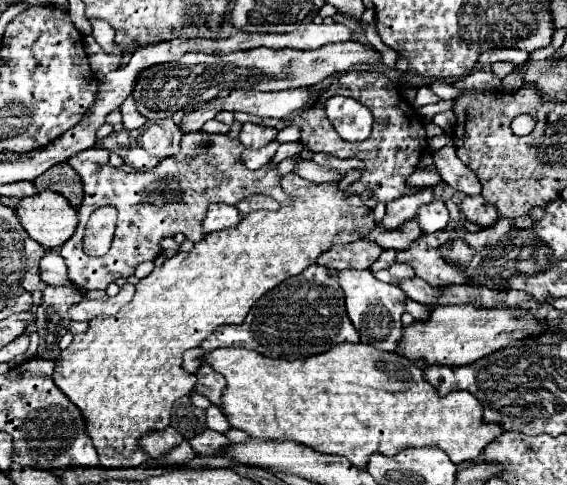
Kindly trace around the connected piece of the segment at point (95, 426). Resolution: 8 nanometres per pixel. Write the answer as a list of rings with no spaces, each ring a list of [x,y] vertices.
[[[287,174],[283,176],[281,180],[281,188],[285,190],[285,194],[289,194],[291,198],[291,204],[281,204],[279,210],[271,212],[271,210],[255,210],[255,212],[249,212],[237,226],[233,228],[225,228],[221,232],[211,232],[211,234],[205,234],[199,242],[195,242],[195,248],[191,252],[177,252],[171,260],[165,260],[163,266],[157,266],[149,276],[141,278],[139,284],[137,284],[137,292],[133,296],[133,300],[129,304],[125,304],[115,316],[97,316],[89,322],[89,330],[83,332],[83,334],[75,334],[73,336],[73,342],[61,352],[61,360],[57,362],[55,366],[55,372],[53,372],[53,382],[65,392],[65,396],[69,396],[69,400],[73,400],[79,408],[81,408],[81,414],[85,416],[87,420],[87,430],[89,430],[89,436],[97,448],[97,454],[99,454],[99,466],[103,468],[127,468],[127,466],[141,466],[149,460],[149,456],[137,446],[137,438],[141,434],[145,434],[147,430],[161,430],[161,428],[167,428],[167,422],[169,422],[169,410],[171,410],[171,404],[185,396],[187,392],[191,392],[191,388],[195,386],[197,382],[197,376],[195,374],[189,374],[185,368],[183,368],[183,352],[189,350],[189,348],[197,348],[205,338],[209,338],[219,326],[223,324],[241,324],[249,312],[249,308],[265,294],[269,292],[271,288],[275,288],[277,284],[281,284],[283,280],[291,278],[291,276],[297,276],[301,274],[307,266],[315,264],[317,258],[321,256],[321,252],[329,250],[331,246],[335,244],[349,244],[349,242],[355,242],[355,240],[361,240],[361,238],[367,238],[369,232],[375,228],[375,218],[373,218],[373,210],[367,208],[367,206],[349,206],[347,200],[345,200],[345,192],[339,188],[337,182],[333,184],[311,184],[303,178],[299,178],[297,174]]]

